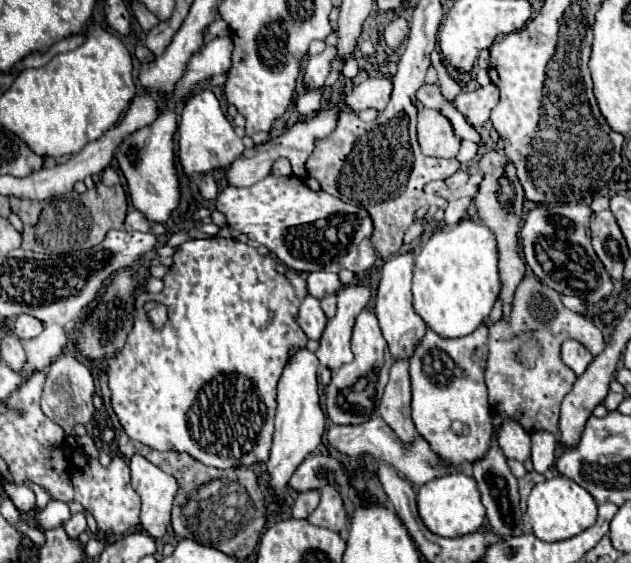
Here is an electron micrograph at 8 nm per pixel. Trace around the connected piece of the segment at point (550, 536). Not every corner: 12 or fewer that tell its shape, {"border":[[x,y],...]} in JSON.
{"border":[[565,476],[537,484],[527,500],[533,534],[577,536],[597,520],[593,496]]}

